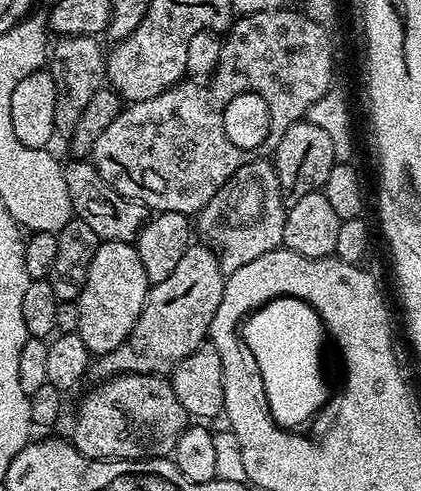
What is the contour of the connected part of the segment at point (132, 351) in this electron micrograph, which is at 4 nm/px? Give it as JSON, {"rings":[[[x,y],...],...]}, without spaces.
{"rings":[[[190,244],[179,264],[175,264],[171,276],[150,285],[143,312],[139,320],[135,320],[135,328],[131,328],[127,340],[92,363],[94,379],[104,380],[115,374],[168,375],[210,337],[209,329],[219,300],[223,300],[227,276],[221,271],[217,255],[208,245],[200,245]]]}

